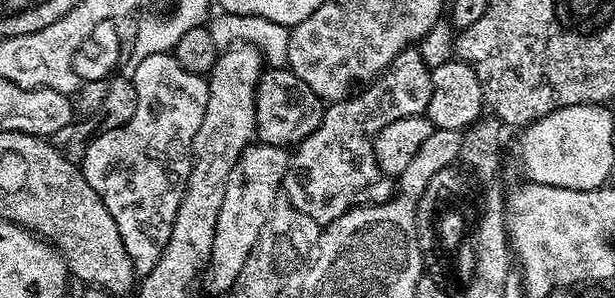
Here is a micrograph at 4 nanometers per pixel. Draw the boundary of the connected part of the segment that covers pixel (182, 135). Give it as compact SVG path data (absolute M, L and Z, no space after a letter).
M164 51L139 59L133 65L136 113L132 113L132 121L96 137L96 141L88 145L80 166L88 185L96 189L100 201L104 201L104 209L112 213L112 221L116 221L116 229L120 229L120 241L124 241L124 249L135 272L144 277L154 268L156 261L160 261L164 245L168 245L182 195L186 192L194 138L200 129L200 121L204 121L210 84L203 76L185 71L174 60L173 54Z

